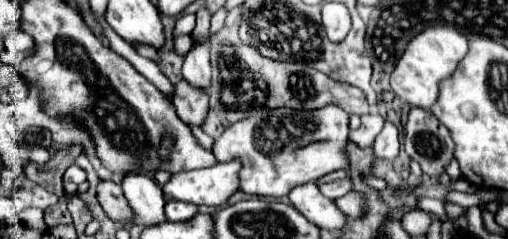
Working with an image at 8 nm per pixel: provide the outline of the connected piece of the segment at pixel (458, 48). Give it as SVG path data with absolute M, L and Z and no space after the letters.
M436 25L436 27L422 31L408 43L406 53L400 57L396 69L390 77L392 91L404 103L410 103L410 105L416 105L422 109L430 109L430 105L434 105L434 101L438 99L438 85L446 77L452 77L454 69L458 67L458 63L464 59L466 53L468 53L468 39L462 33L458 33L456 29Z

